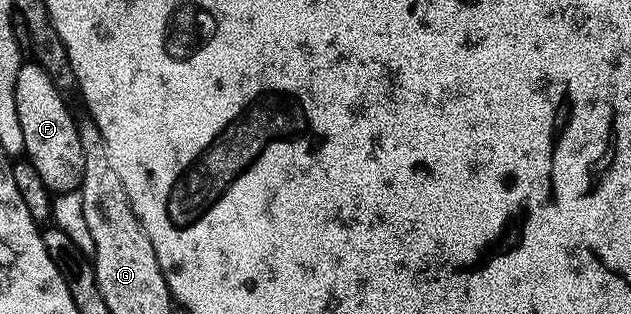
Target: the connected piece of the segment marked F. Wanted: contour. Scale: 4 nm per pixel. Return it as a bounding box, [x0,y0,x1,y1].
[17,60,83,192]

